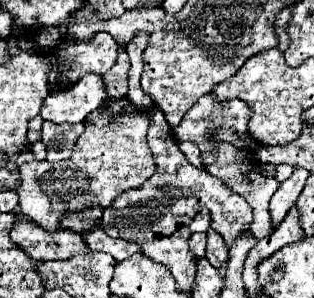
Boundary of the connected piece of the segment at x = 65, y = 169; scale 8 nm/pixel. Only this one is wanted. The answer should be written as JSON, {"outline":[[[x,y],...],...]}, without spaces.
{"outline":[[[108,97],[98,109],[94,109],[84,121],[84,133],[74,145],[74,155],[58,163],[40,163],[30,151],[18,151],[16,165],[20,171],[20,213],[34,219],[46,231],[60,227],[60,219],[66,211],[78,211],[82,207],[110,207],[110,203],[124,191],[136,189],[156,173],[152,151],[146,143],[150,127],[150,111],[158,109],[154,103],[146,109],[138,109],[128,97]]]}

